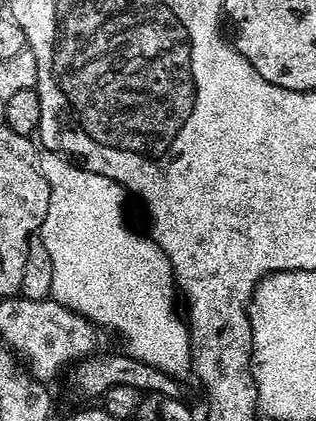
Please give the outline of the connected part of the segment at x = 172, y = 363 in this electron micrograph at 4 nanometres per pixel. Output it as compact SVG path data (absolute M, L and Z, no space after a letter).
M47 151L41 152L38 157L38 164L44 173L45 179L52 186L50 191L50 207L46 211L46 219L40 225L38 239L48 249L50 261L54 267L54 283L52 284L52 297L60 305L66 305L69 309L74 309L81 313L87 321L91 321L97 327L105 325L108 329L113 329L118 336L124 340L123 348L127 350L131 356L136 357L140 361L150 363L154 367L164 369L172 377L183 378L184 372L187 374L192 368L192 340L188 334L188 326L185 318L176 310L176 305L172 302L172 289L174 293L174 276L172 273L172 264L168 261L160 246L155 241L147 236L139 237L134 230L128 226L128 221L124 218L124 197L126 198L126 190L124 186L119 185L114 179L106 179L106 175L98 175L94 171L85 169L79 163L73 163L67 156L50 153Z

